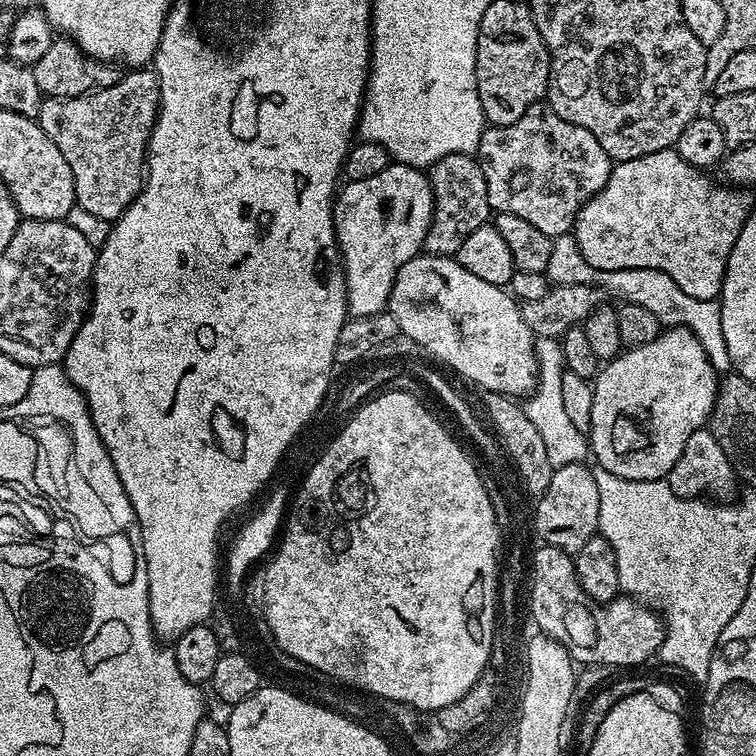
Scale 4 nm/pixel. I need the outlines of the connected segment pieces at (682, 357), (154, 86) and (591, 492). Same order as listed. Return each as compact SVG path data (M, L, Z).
M665 327L654 342L646 346L624 348L614 360L609 360L599 369L592 384L594 410L590 414L590 452L596 456L596 464L610 470L618 478L627 480L662 480L678 462L686 442L694 430L705 427L712 419L718 373L708 361L702 342L689 328Z
M128 70L121 75L114 86L86 96L59 100L53 96L45 98L40 107L39 121L42 130L62 150L62 158L70 165L70 174L74 174L74 194L76 207L95 214L97 218L114 222L134 202L146 179L146 161L148 159L148 139L152 137L152 127L160 113L160 80L152 70Z
M583 463L553 468L550 486L546 486L546 490L540 496L536 504L535 516L530 523L535 535L537 532L544 539L541 541L547 547L574 554L578 550L582 550L582 546L586 546L586 542L590 542L592 536L597 535L600 527L600 519L598 518L598 482L594 482L594 471L591 467L588 467L587 463Z

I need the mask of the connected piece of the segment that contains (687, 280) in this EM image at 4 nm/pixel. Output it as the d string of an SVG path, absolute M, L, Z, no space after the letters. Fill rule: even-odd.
M675 147L658 150L657 152L646 152L642 158L613 163L612 173L608 175L606 186L602 186L602 190L598 190L598 194L594 194L585 202L576 219L574 235L578 242L578 250L582 250L582 258L586 258L586 262L590 262L590 266L594 266L603 272L634 270L635 268L662 270L662 274L670 274L670 278L674 278L674 282L678 282L678 287L684 293L690 294L690 298L716 300L720 294L720 287L724 284L730 250L734 250L734 242L738 242L738 234L742 234L742 226L746 222L746 218L754 211L754 204L752 204L751 194L748 193L751 191L740 186L725 186L723 183L720 183L721 185L715 184L708 176L711 175L707 171L690 166L690 162L686 162L686 158L682 158L677 154Z

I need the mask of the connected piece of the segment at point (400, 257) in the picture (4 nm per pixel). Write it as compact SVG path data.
M389 163L382 174L374 174L374 178L365 180L349 180L339 189L332 217L344 270L344 285L348 291L348 311L352 316L369 316L387 309L398 270L421 255L433 207L431 179L421 169L412 168L409 164Z

